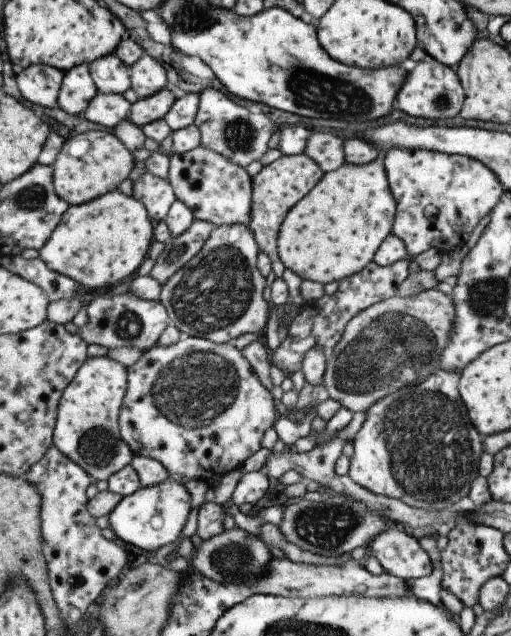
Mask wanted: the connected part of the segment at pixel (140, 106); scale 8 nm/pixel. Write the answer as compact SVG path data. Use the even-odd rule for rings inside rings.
M165 88L147 98L137 99L128 112L127 120L141 128L150 122L164 118L175 99Z

